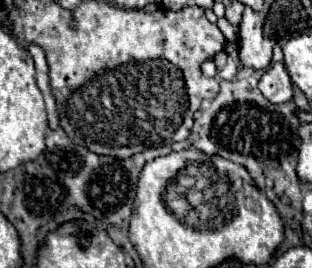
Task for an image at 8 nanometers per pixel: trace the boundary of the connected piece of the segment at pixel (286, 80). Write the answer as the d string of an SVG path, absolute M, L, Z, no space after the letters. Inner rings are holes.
M282 62L272 64L264 72L264 76L258 82L258 88L264 94L264 98L268 98L272 104L284 104L292 100L292 82Z

